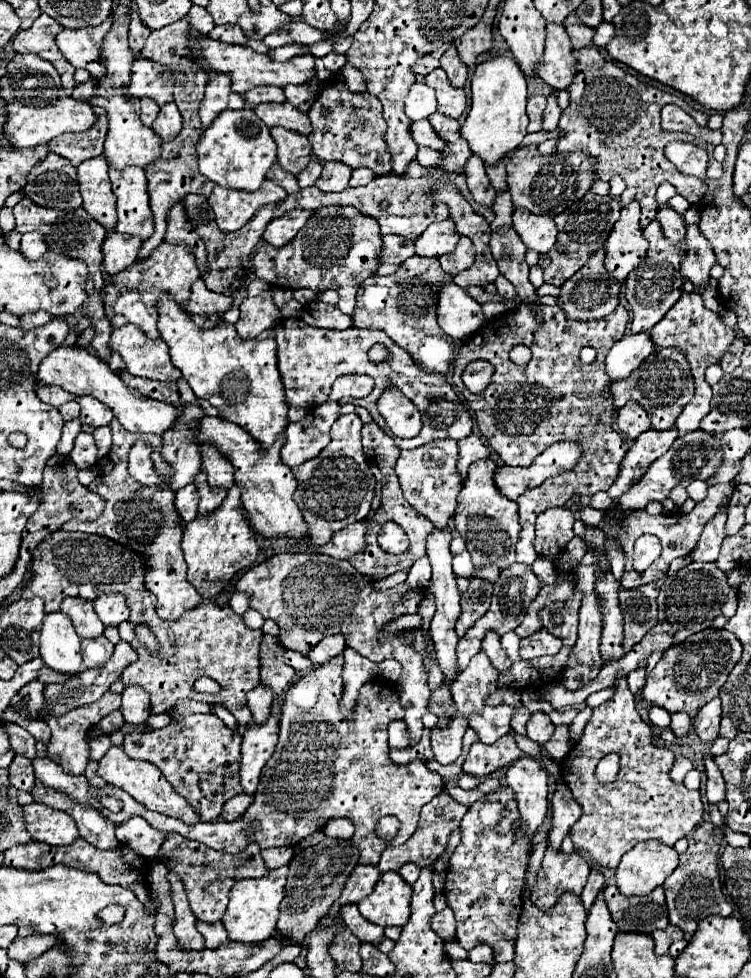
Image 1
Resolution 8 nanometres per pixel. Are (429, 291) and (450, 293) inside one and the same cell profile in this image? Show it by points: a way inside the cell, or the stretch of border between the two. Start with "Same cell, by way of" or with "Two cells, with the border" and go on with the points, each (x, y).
Two cells, with the border (453, 281), (442, 285), (441, 292), (439, 292), (437, 320), (441, 330), (451, 336), (458, 345)

